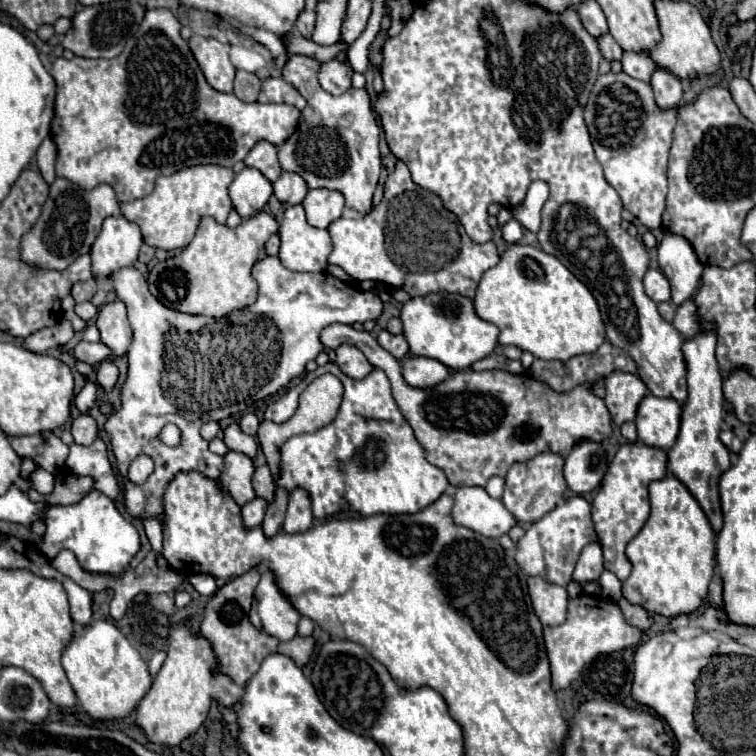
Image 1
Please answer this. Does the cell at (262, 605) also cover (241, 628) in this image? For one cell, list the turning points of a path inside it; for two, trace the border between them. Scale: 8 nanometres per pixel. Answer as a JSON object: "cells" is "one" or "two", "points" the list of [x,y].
{"cells":"two","points":[[260,567],[260,582],[253,596],[248,619],[256,629],[261,629],[264,633],[284,641]]}

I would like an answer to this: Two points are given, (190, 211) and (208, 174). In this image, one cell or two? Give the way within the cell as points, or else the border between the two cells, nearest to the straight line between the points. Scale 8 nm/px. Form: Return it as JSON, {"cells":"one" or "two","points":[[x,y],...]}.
{"cells":"one","points":[[200,193]]}

